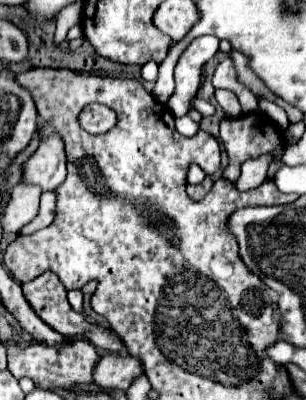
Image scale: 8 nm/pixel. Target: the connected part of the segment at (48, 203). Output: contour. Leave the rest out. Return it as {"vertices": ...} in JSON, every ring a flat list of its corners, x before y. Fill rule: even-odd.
{"vertices":[[43,192,41,204,39,204,39,214,29,224,25,224,19,230,19,234,23,234,23,236,35,234,37,230,47,228,53,222,53,218,55,218,55,192]]}

